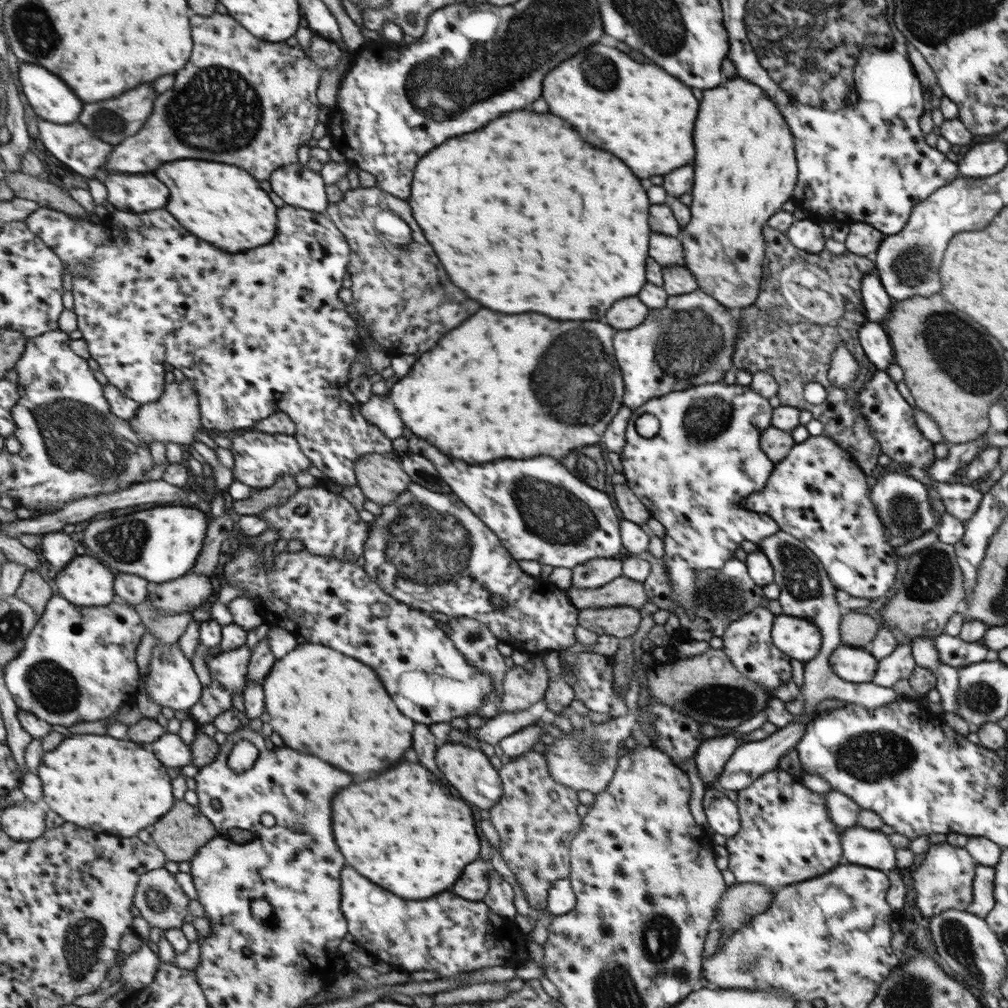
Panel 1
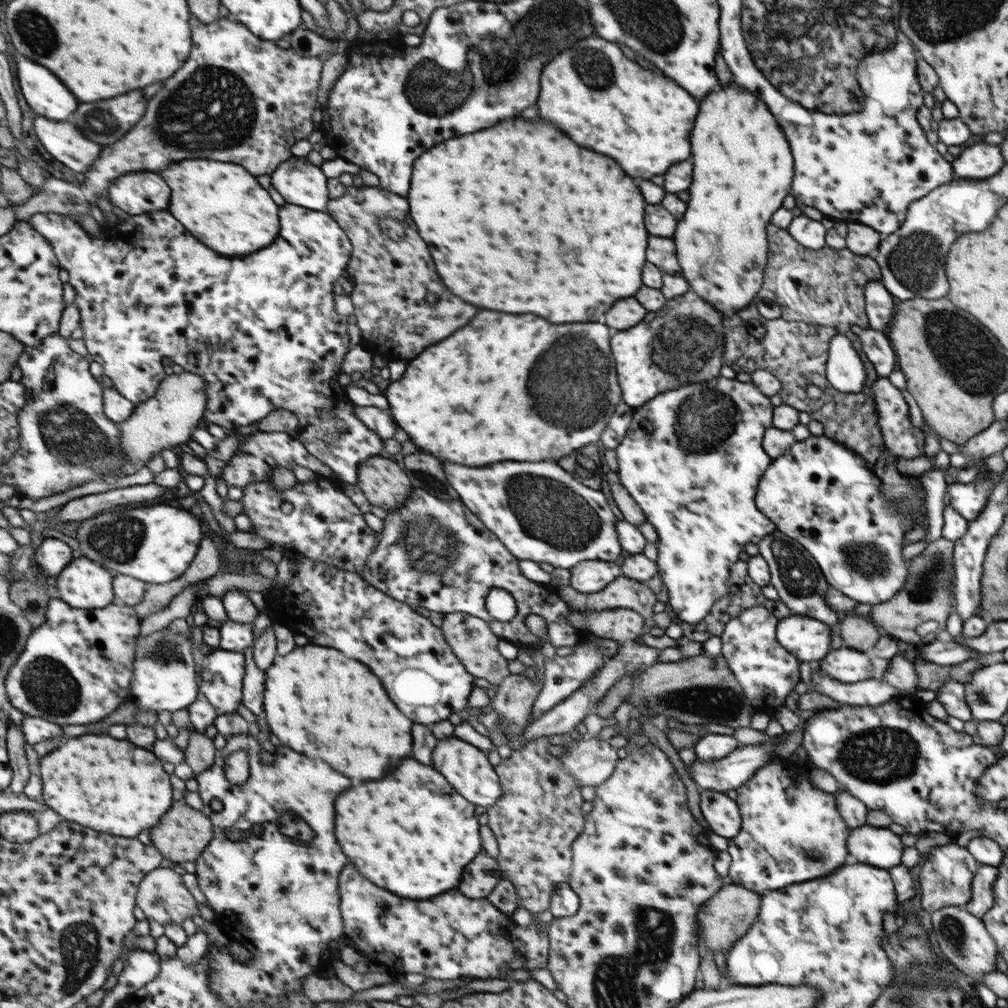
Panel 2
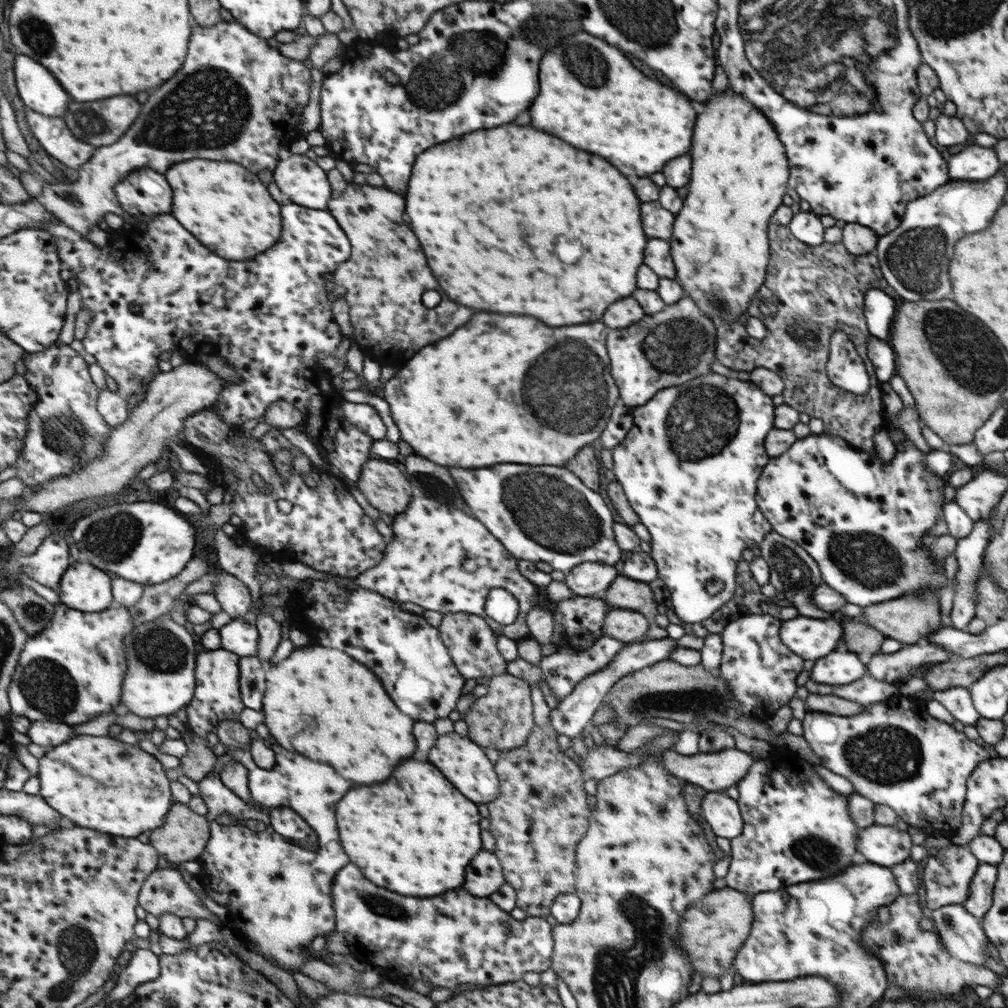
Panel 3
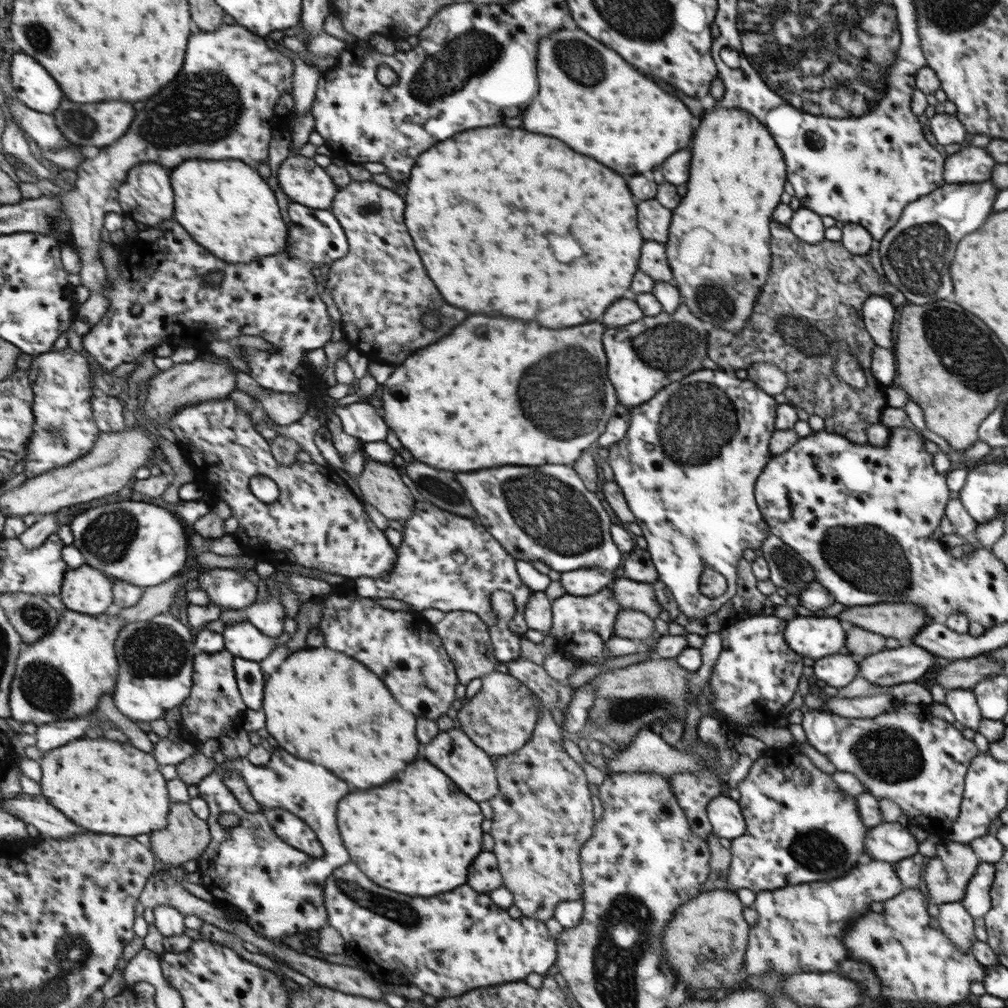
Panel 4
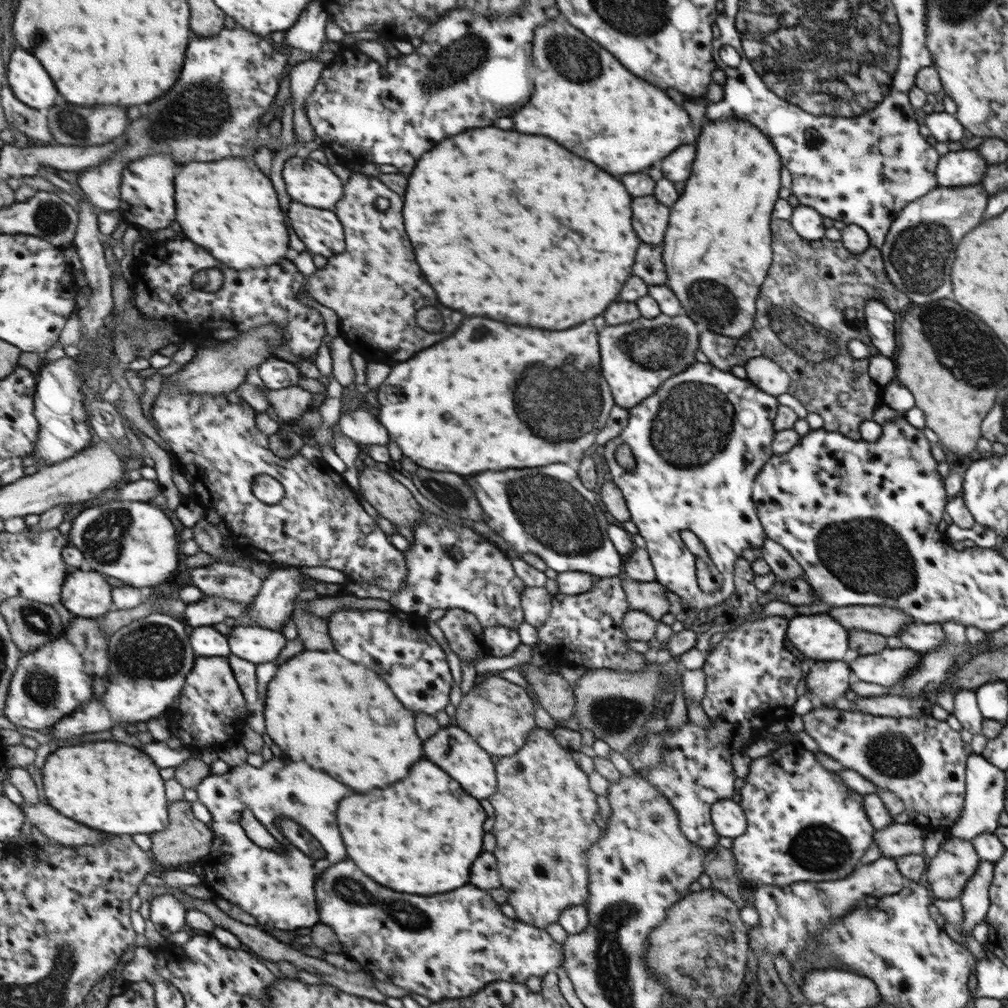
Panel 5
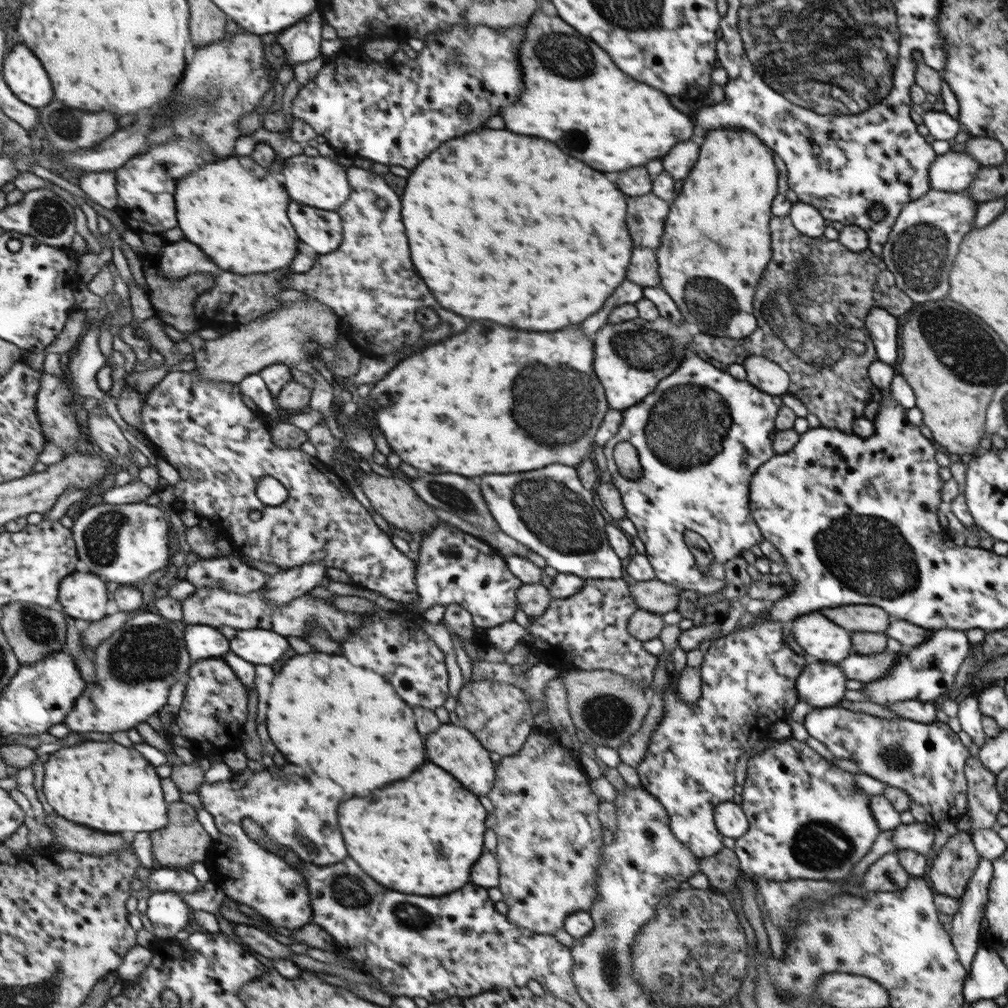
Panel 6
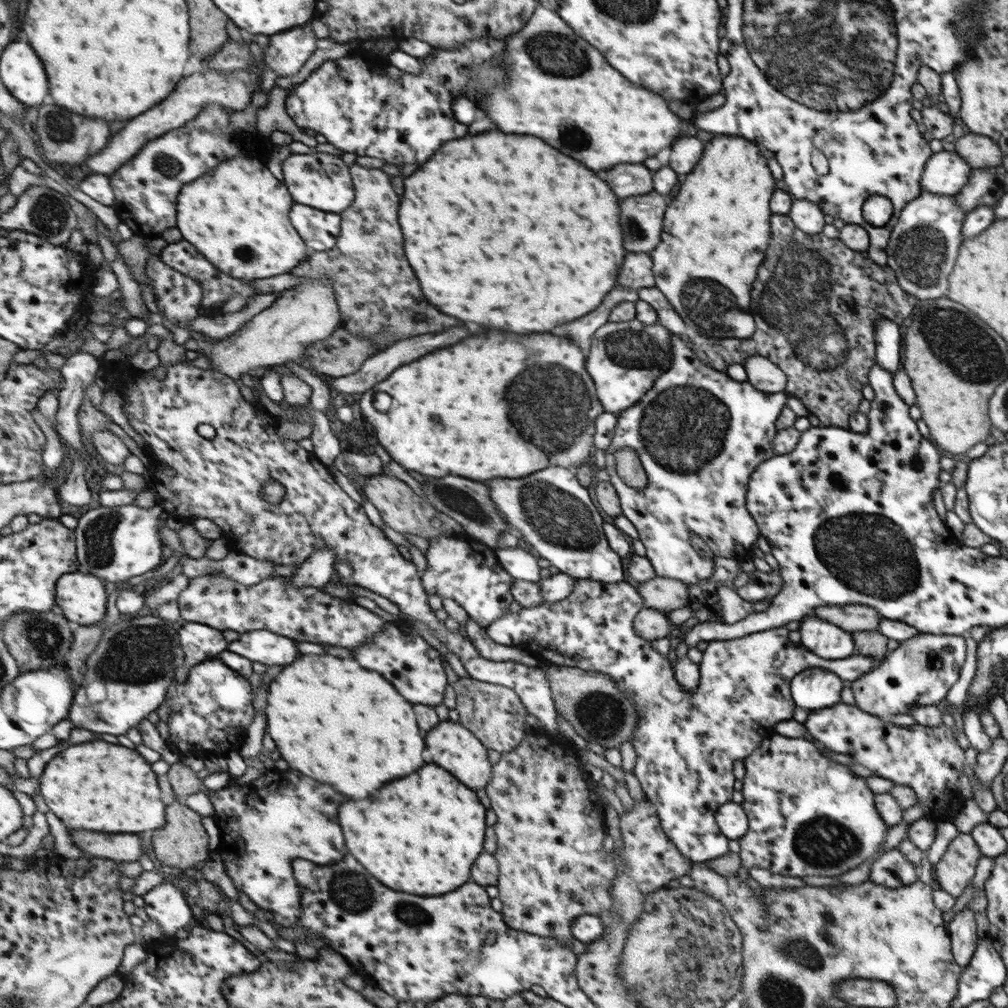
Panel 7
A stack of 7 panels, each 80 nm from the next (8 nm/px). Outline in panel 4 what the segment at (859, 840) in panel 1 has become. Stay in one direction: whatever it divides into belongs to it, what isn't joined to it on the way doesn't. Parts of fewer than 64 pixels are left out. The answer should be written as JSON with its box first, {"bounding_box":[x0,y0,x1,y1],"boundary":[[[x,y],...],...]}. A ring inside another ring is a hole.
{"bounding_box":[865,821,917,863],"boundary":[[[897,821],[881,822],[867,830],[865,852],[870,860],[897,863],[916,854],[917,844],[907,826],[903,827]]]}

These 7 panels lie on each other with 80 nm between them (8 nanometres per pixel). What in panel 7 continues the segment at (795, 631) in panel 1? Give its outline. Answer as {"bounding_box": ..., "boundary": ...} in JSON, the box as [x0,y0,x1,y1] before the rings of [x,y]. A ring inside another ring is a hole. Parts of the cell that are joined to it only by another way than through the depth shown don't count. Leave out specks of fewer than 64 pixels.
{"bounding_box":[799,618,855,660],"boundary":[[[819,618],[801,620],[799,638],[809,652],[817,652],[817,657],[823,656],[825,660],[841,660],[855,654],[851,636]]]}

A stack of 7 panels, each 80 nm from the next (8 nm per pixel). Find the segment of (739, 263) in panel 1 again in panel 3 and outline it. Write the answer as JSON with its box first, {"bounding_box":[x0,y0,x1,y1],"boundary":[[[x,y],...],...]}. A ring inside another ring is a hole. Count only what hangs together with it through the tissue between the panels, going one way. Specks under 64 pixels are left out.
{"bounding_box":[667,92,789,324],"boundary":[[[727,92],[713,96],[697,116],[697,132],[693,132],[693,152],[689,152],[689,158],[689,194],[682,200],[683,208],[675,216],[675,227],[667,241],[675,266],[675,279],[701,312],[713,320],[733,324],[747,310],[765,278],[769,260],[767,222],[781,206],[781,198],[787,190],[789,166],[784,145],[764,113],[741,95]]]}

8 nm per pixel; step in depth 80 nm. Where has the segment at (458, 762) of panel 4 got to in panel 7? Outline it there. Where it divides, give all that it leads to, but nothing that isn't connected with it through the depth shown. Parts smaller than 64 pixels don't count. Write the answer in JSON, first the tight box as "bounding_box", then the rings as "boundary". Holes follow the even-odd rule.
{"bounding_box":[427,721,491,790],"boundary":[[[439,721],[434,729],[427,734],[429,740],[429,750],[433,754],[433,764],[441,764],[441,768],[449,768],[449,772],[453,772],[453,776],[457,776],[457,780],[461,780],[461,784],[465,784],[467,788],[473,790],[485,789],[490,783],[491,764],[487,760],[488,752],[485,752],[483,745],[471,734],[464,726],[451,721]]]}

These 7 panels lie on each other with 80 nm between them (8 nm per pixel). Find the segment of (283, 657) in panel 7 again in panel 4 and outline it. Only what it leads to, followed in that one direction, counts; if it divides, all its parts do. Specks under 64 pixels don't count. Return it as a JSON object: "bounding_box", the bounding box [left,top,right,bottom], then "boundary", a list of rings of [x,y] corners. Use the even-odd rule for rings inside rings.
{"bounding_box":[222,621,292,663],"boundary":[[[249,621],[227,624],[222,633],[226,649],[236,658],[245,658],[259,663],[269,658],[279,646],[289,642],[292,636],[287,632],[284,632],[279,638],[265,636]]]}

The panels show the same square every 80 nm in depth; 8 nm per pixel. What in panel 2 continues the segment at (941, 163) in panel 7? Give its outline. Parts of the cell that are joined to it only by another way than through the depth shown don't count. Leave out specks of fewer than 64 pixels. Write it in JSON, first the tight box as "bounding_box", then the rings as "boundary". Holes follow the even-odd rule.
{"bounding_box":[953,142,1005,180],"boundary":[[[985,142],[968,146],[953,159],[953,172],[958,179],[983,180],[1000,172],[1005,164],[1000,145]]]}

